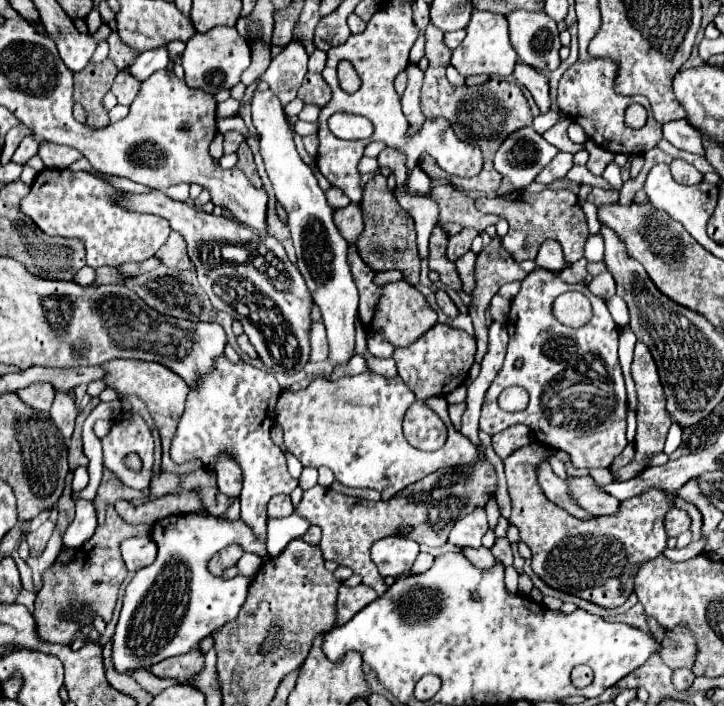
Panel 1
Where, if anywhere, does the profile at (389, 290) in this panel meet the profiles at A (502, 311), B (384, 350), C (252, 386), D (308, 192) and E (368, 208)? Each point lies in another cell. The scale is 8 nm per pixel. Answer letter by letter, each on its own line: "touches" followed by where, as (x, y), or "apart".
A: apart
B: touches (382, 336)
C: apart
D: touches (353, 280)
E: touches (362, 259)

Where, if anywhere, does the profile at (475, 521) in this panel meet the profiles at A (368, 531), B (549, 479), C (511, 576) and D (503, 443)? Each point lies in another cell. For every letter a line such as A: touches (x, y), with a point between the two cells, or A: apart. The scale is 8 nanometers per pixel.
A: touches (460, 518)
B: apart
C: apart
D: apart

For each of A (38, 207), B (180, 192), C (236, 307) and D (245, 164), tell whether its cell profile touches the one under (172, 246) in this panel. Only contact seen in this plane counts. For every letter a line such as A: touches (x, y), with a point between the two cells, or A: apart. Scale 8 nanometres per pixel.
A: touches (162, 244)
B: apart
C: touches (185, 247)
D: apart

